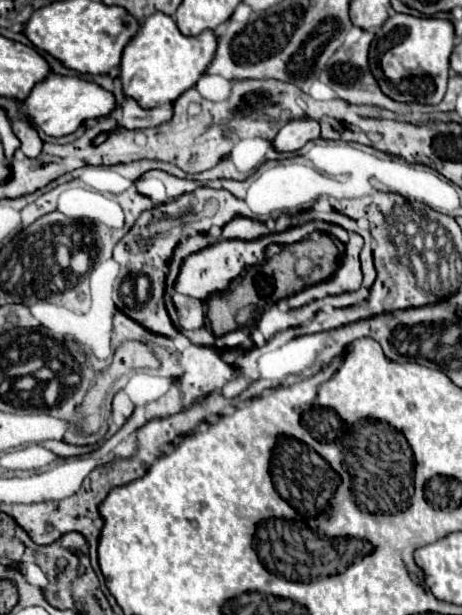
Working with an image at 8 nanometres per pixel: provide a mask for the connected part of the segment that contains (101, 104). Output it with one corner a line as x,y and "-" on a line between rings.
50,74
42,82
38,82
32,88
32,92
18,102
18,106
20,114
28,116
34,122
34,126
46,132
48,136
72,134
84,120
108,116
116,108
114,96
104,88
100,88
98,84
80,80
78,76
56,76
56,74

